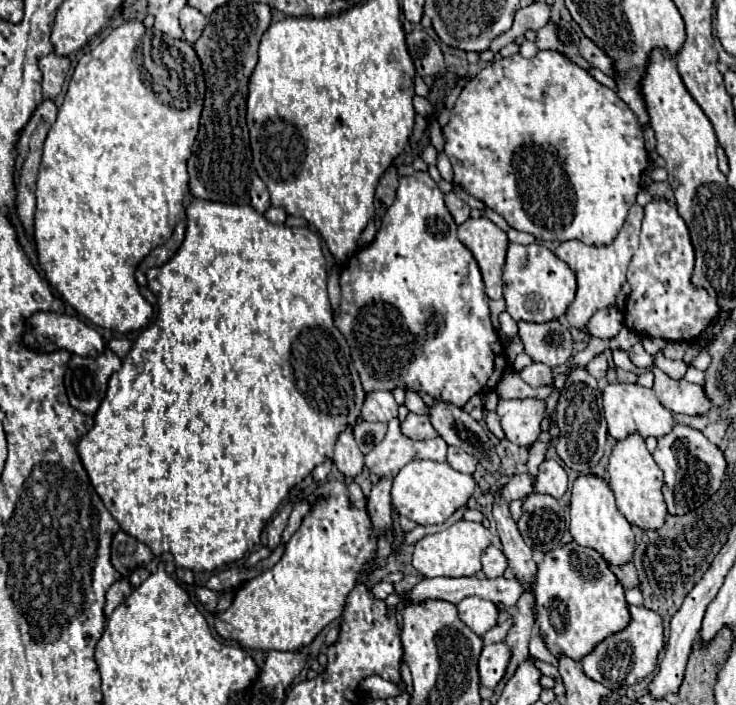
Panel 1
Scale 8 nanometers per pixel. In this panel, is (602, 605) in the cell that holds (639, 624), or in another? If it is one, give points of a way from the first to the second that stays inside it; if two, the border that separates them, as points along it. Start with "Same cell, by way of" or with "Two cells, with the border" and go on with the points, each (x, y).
Two cells, with the border (606, 638), (614, 635), (614, 633), (618, 633), (618, 631), (622, 631), (624, 627), (628, 626), (631, 619), (630, 612), (628, 611), (629, 606)

